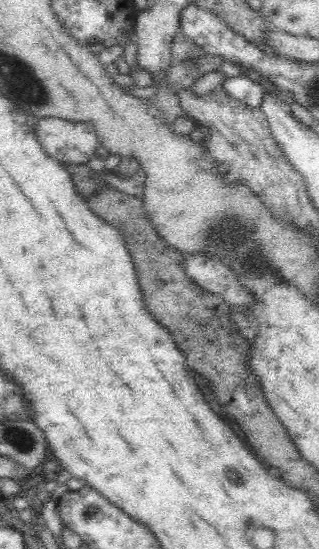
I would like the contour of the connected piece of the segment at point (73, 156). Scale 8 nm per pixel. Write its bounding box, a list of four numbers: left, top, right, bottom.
[35,117,101,164]

